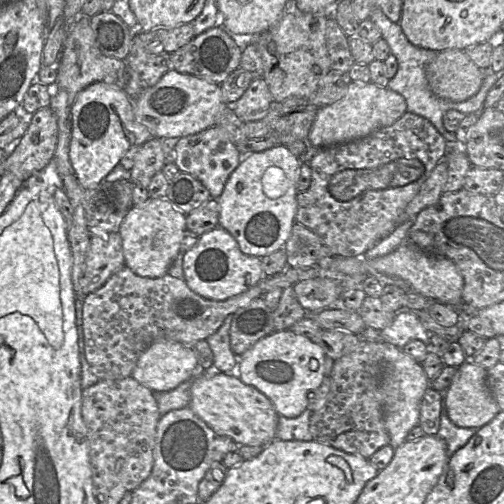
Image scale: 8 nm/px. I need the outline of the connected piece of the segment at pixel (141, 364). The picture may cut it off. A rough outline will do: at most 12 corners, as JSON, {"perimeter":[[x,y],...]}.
{"perimeter":[[156,341],[132,377],[167,392],[204,370],[193,347]]}

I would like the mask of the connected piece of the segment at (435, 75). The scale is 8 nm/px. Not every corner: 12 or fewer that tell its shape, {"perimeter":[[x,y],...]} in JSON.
{"perimeter":[[463,50],[426,66],[430,90],[451,102],[478,93],[485,70]]}

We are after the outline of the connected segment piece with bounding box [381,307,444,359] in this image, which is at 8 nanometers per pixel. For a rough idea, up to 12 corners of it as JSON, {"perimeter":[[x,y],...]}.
{"perimeter":[[401,308],[381,330],[383,341],[403,348],[420,340],[431,353],[444,353],[430,342],[430,333],[416,311]]}

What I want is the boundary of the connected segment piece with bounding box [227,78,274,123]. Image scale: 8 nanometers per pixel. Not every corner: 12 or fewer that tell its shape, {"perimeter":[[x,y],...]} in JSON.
{"perimeter":[[256,78],[235,103],[244,122],[263,120],[273,106],[264,78]]}

